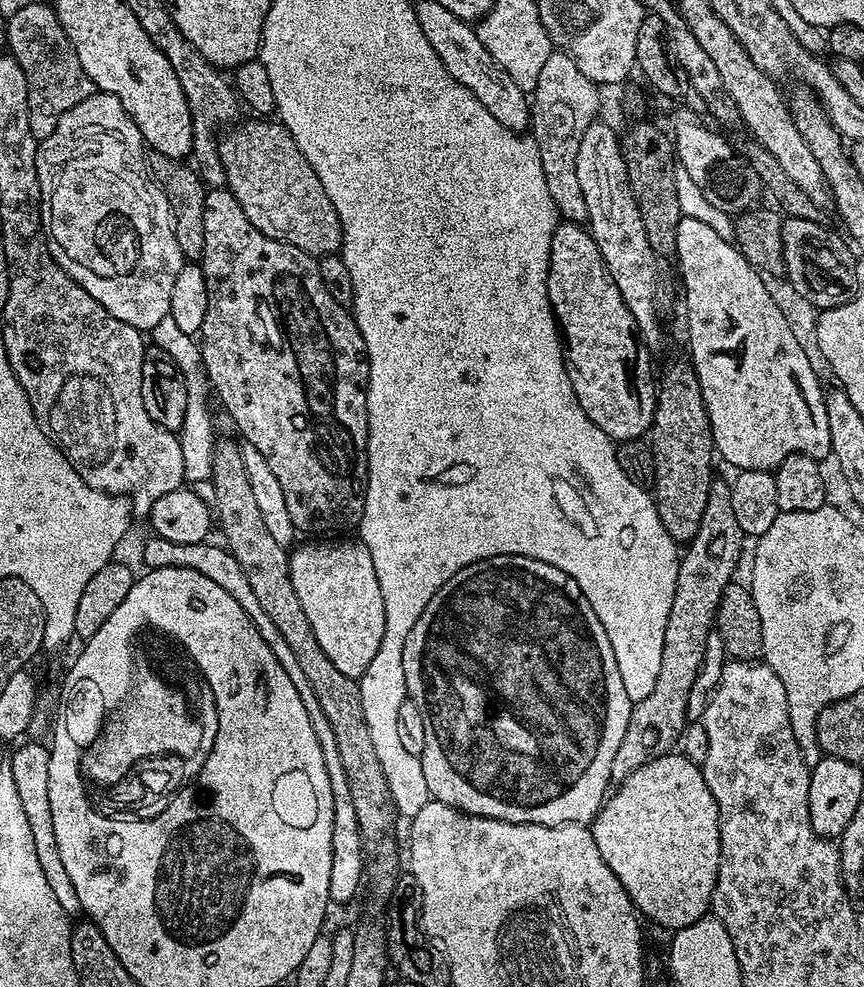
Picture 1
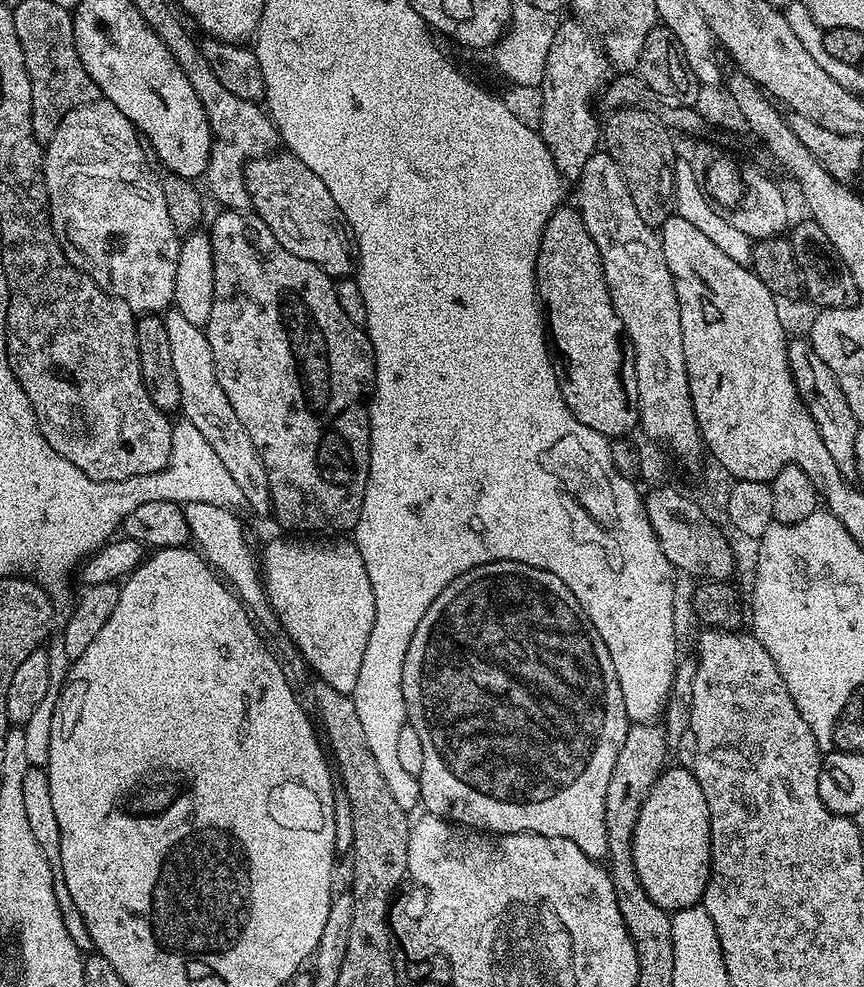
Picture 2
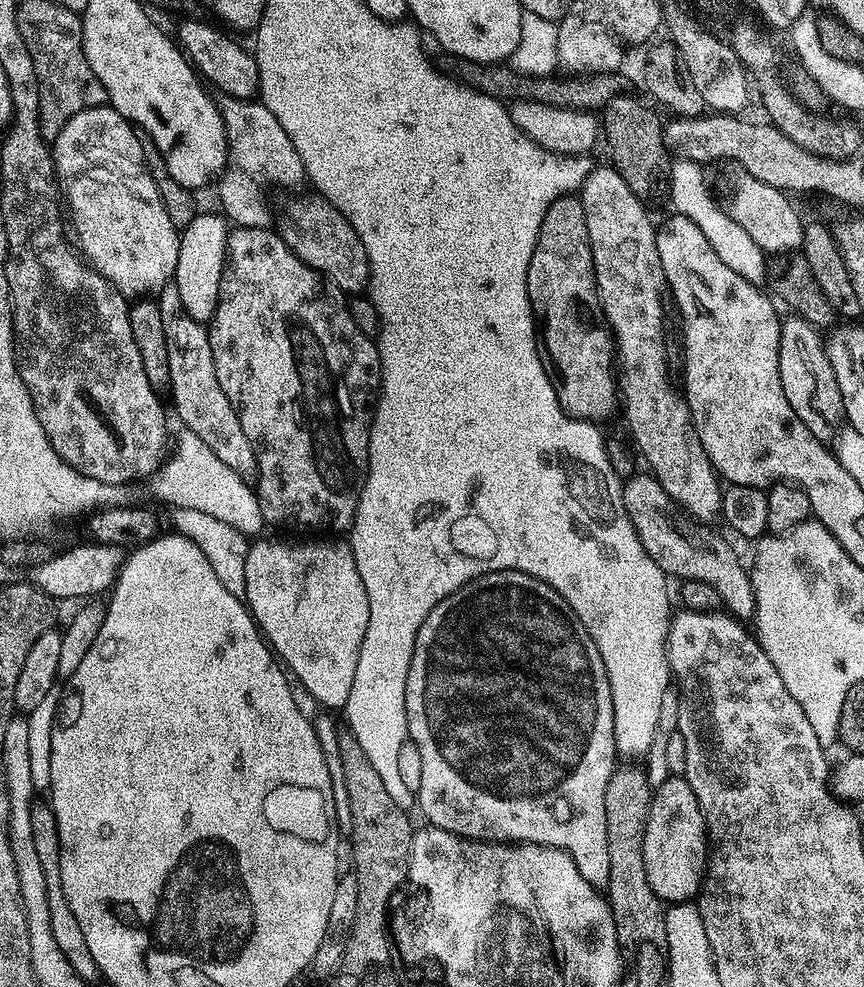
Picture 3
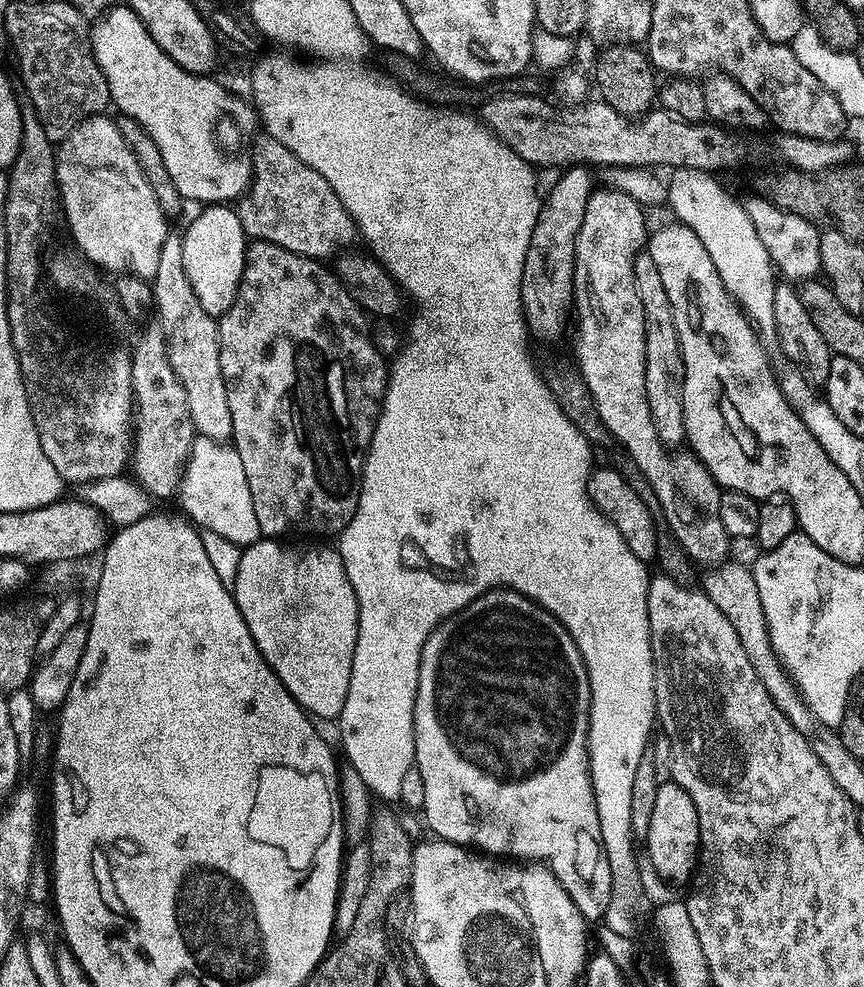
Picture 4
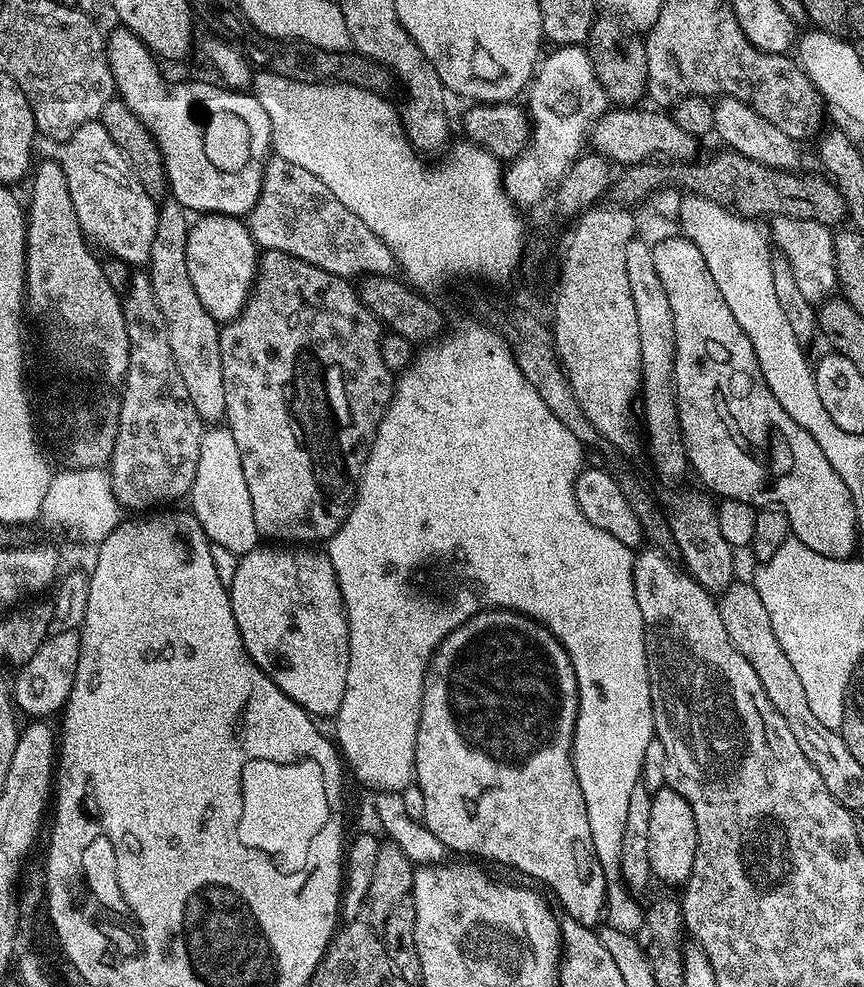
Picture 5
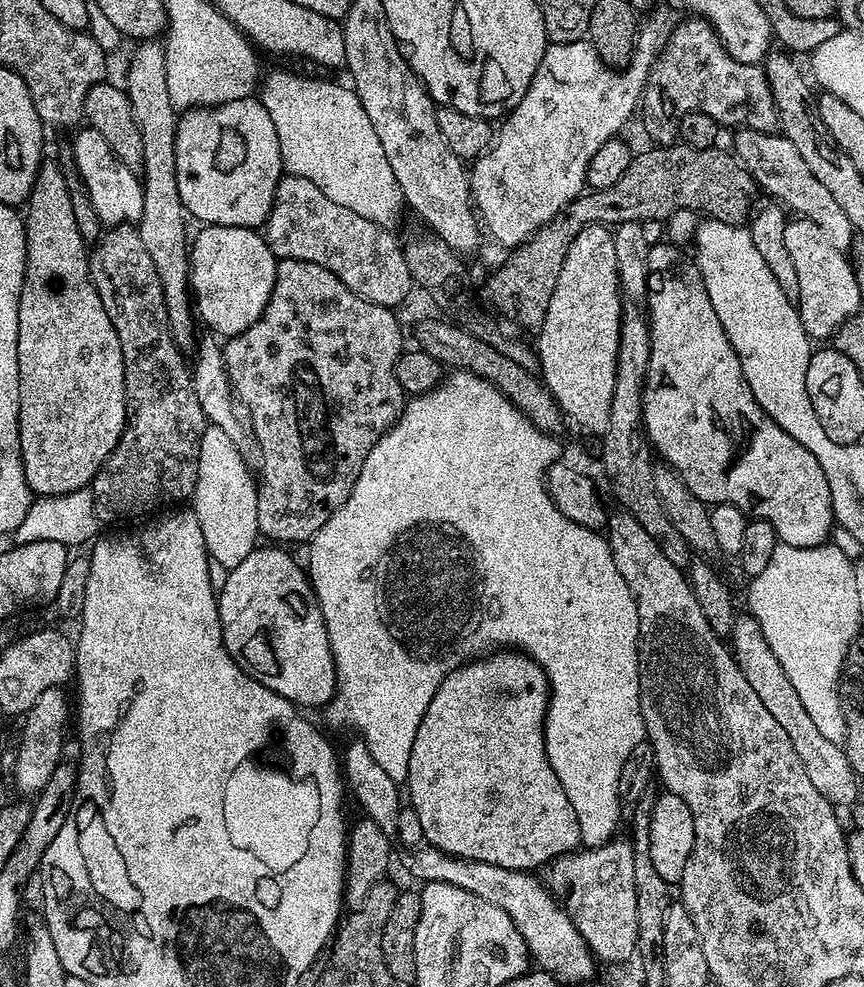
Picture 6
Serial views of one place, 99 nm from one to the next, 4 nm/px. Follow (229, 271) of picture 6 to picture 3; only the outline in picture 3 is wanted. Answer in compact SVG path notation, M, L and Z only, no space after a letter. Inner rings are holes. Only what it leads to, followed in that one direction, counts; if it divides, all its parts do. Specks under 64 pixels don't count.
M201 211L190 222L190 226L186 226L180 232L178 266L174 277L174 283L182 298L182 306L186 314L190 314L190 318L201 322L211 321L216 313L224 262L228 259L230 224L223 215L213 212Z

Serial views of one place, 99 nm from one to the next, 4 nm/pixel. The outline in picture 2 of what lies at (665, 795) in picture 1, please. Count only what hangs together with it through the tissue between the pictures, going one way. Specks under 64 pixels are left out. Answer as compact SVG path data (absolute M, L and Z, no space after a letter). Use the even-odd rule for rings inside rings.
M691 767L671 768L661 772L646 802L642 802L632 835L635 879L652 901L669 914L697 907L703 901L712 869L706 794L702 794Z

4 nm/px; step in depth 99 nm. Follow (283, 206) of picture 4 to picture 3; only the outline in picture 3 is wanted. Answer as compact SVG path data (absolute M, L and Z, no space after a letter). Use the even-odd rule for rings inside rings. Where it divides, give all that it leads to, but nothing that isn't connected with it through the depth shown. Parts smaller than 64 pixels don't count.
M221 95L218 103L228 139L228 163L218 177L220 184L219 211L237 228L272 228L272 204L268 201L271 188L296 188L305 183L304 163L298 158L298 150L294 150L294 142L290 142L290 134L282 130L278 118L266 110L259 99L236 100L233 96Z

